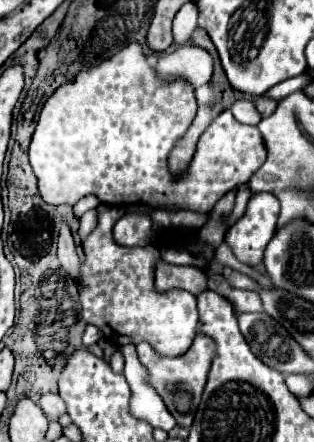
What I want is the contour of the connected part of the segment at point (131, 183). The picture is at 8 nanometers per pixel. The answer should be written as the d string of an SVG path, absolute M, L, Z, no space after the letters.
M132 42L128 44L124 50L120 50L118 54L110 56L108 60L88 68L88 70L82 70L78 72L78 76L72 80L72 82L66 82L62 88L56 90L56 94L44 104L42 112L40 112L40 120L38 120L38 126L36 126L36 132L32 136L32 144L30 144L30 166L38 178L38 190L40 190L40 196L44 198L44 202L52 204L52 206L60 206L60 204L76 204L80 198L88 196L88 194L96 194L100 202L104 204L162 204L164 208L192 208L192 210L198 210L198 212L210 212L212 206L220 200L222 194L226 194L230 188L236 188L244 182L250 180L252 172L256 172L256 168L265 162L267 157L267 150L264 145L262 136L256 126L248 126L240 124L230 110L224 110L216 116L216 120L208 126L208 130L200 136L198 140L198 148L196 148L196 156L188 168L188 172L184 176L172 176L168 172L168 154L172 150L172 146L176 144L176 140L188 130L188 126L192 124L196 116L196 98L194 98L194 90L188 82L162 82L160 78L156 78L152 66L148 64L148 58L142 54L142 48Z

